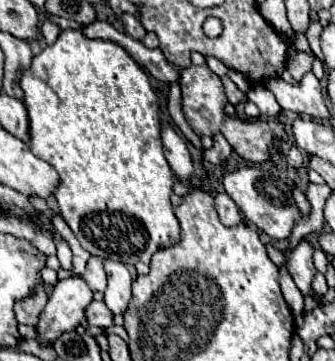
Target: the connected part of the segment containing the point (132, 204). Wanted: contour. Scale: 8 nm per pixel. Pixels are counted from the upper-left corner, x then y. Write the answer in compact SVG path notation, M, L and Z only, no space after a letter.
M65 29L57 41L53 45L45 45L41 49L39 55L33 57L31 67L23 73L21 77L21 87L25 91L25 105L29 111L29 121L31 121L31 143L29 149L43 161L47 161L61 177L61 185L57 187L55 199L59 203L59 211L61 217L65 219L65 223L71 227L71 231L75 233L75 237L79 239L79 243L91 253L91 255L99 255L105 259L115 259L121 261L125 265L135 265L137 261L143 261L145 265L151 263L151 257L161 251L167 249L171 245L179 243L179 221L173 213L173 205L171 205L171 193L173 193L173 185L175 185L175 175L171 171L171 167L167 165L167 159L163 155L163 145L161 145L161 121L159 121L159 99L149 83L149 75L131 59L131 55L117 43L113 41L105 41L105 39L89 39L85 37L81 31L77 29Z

